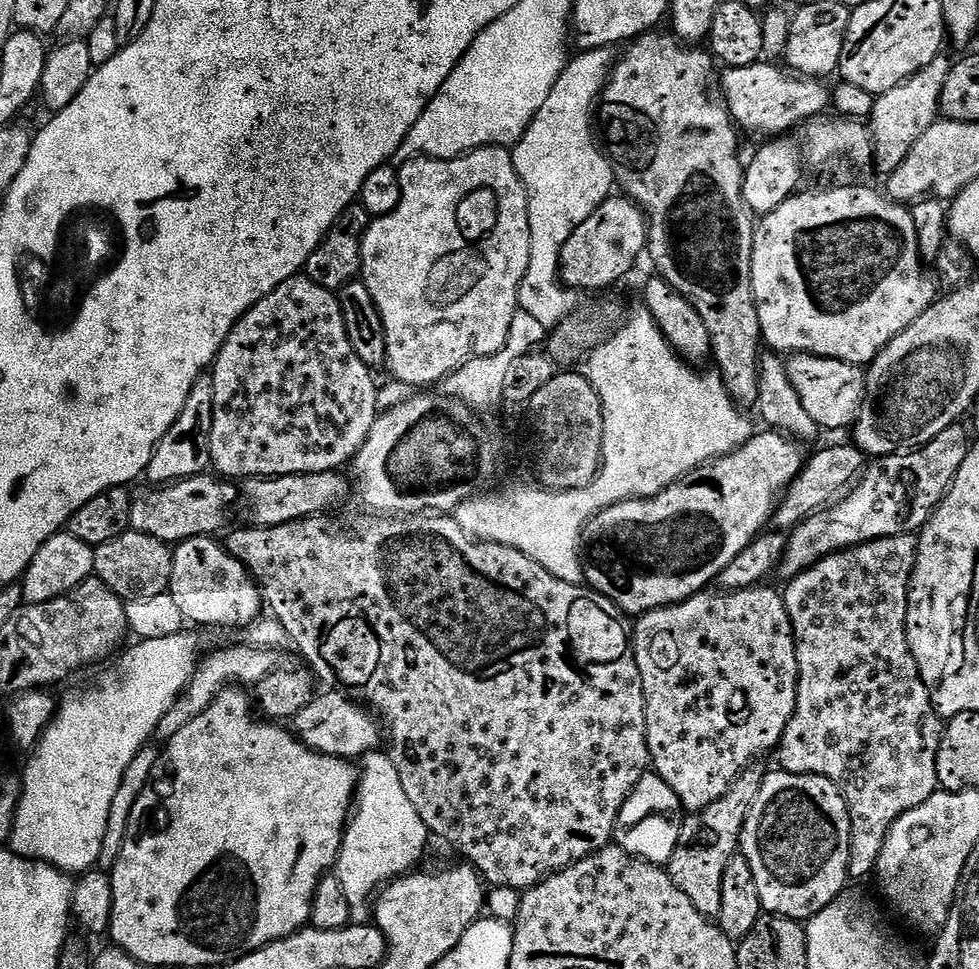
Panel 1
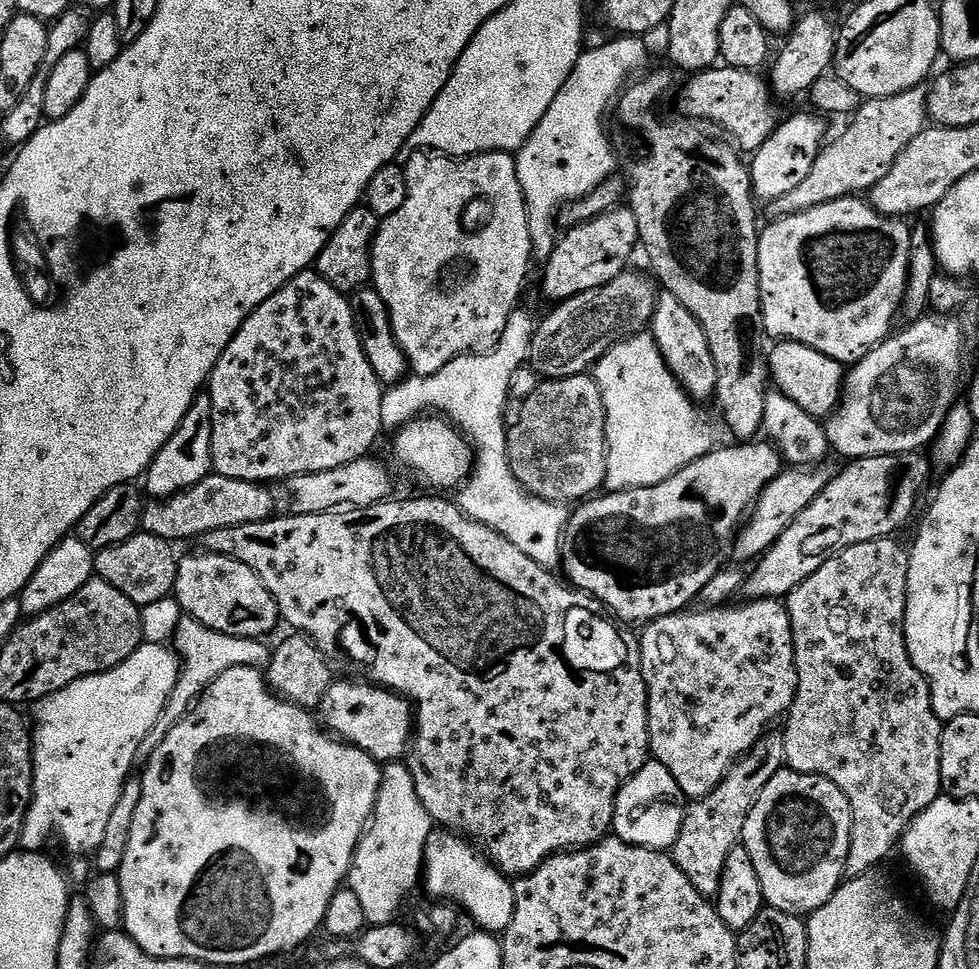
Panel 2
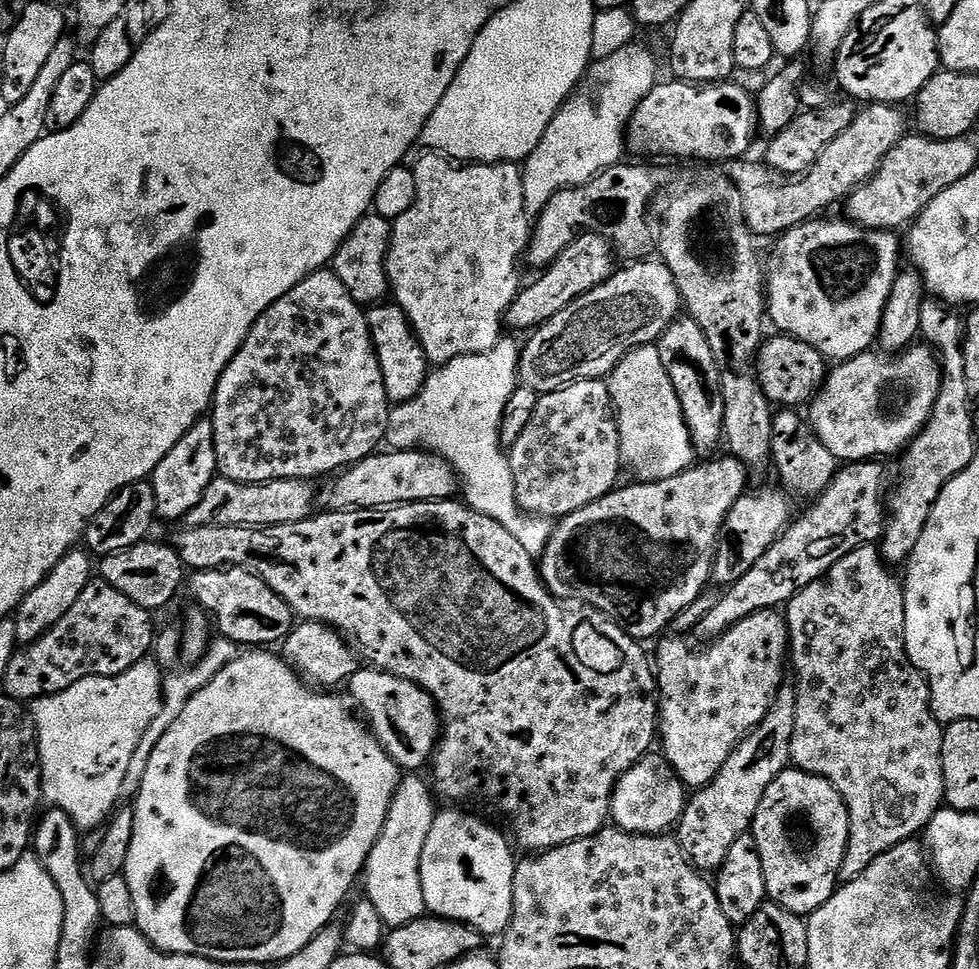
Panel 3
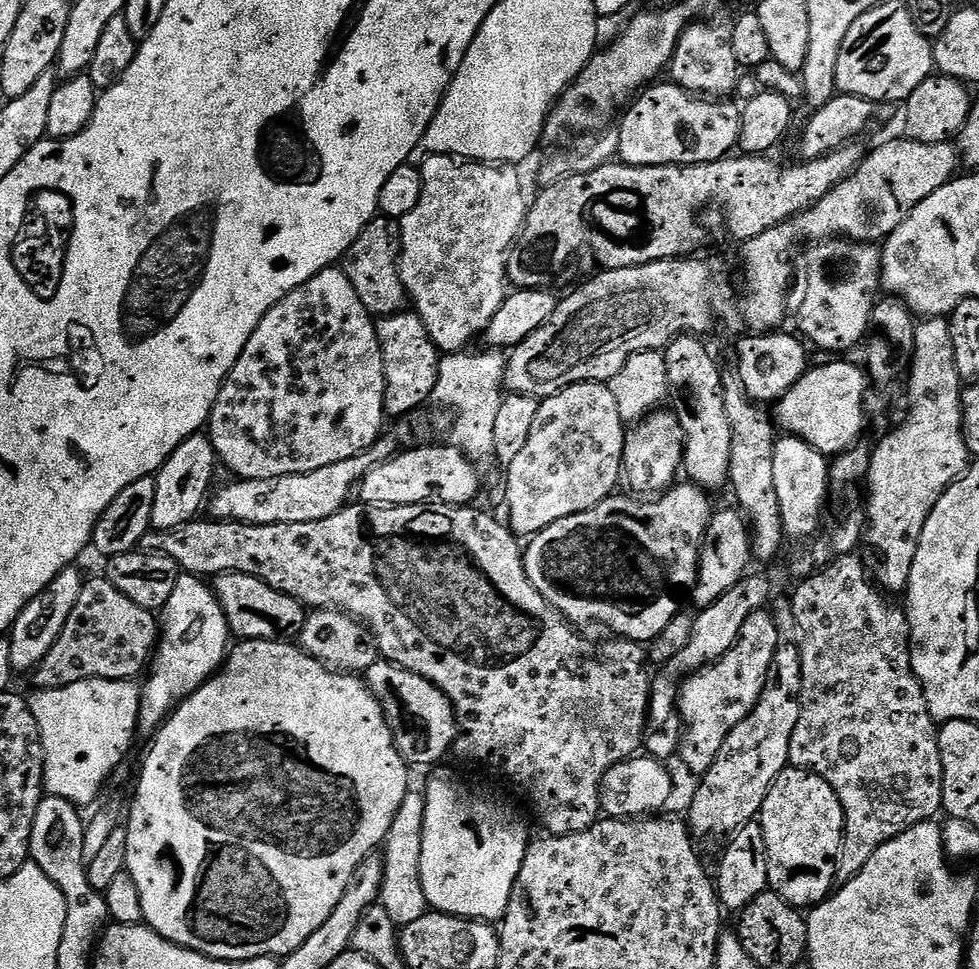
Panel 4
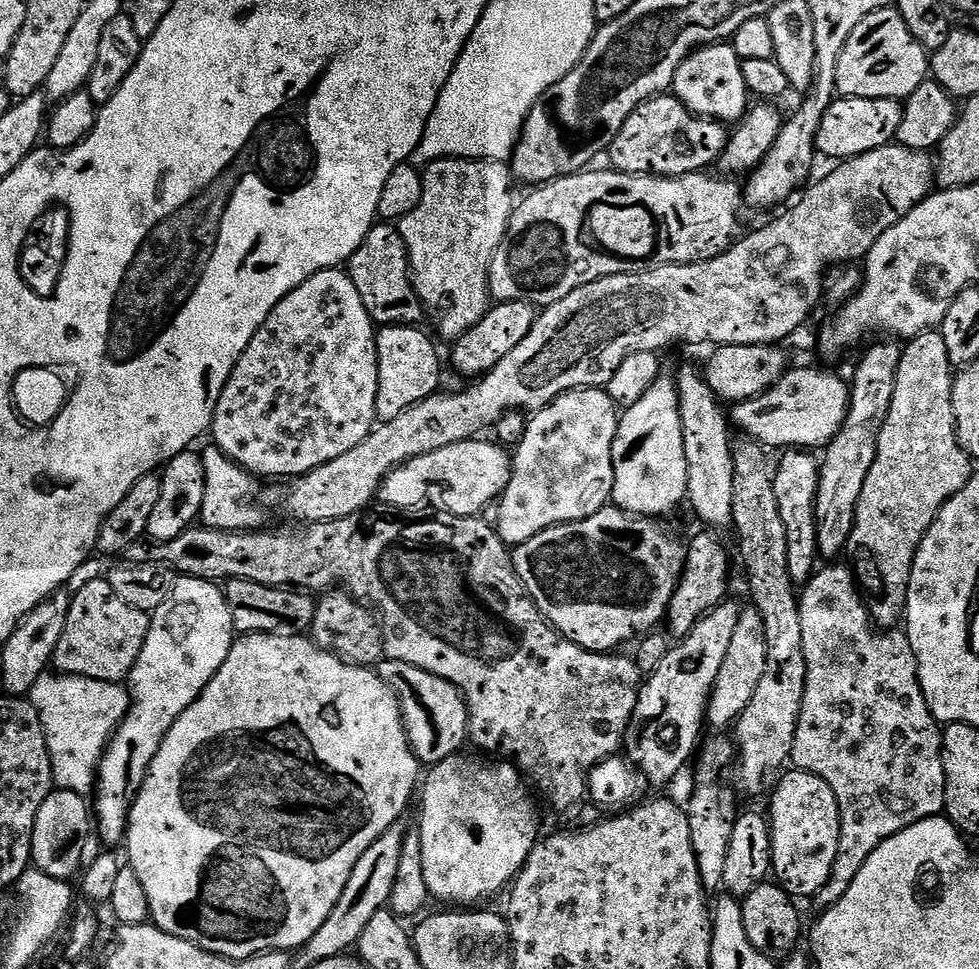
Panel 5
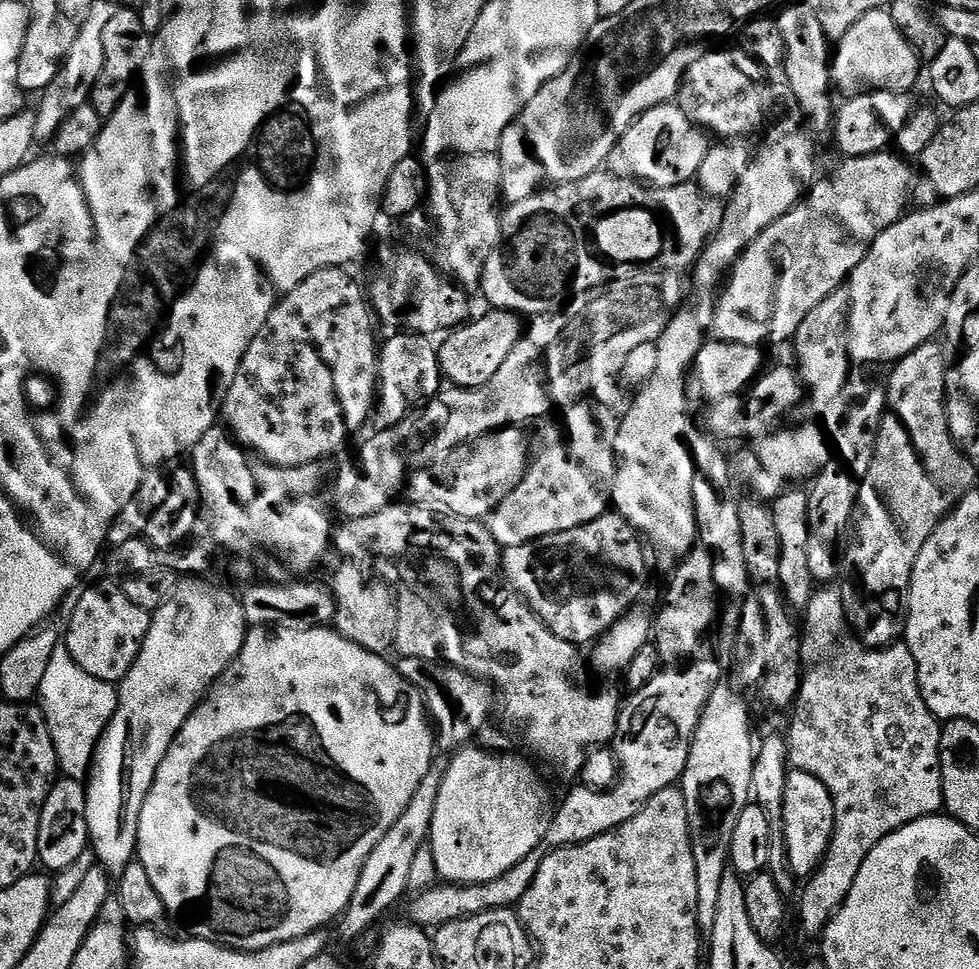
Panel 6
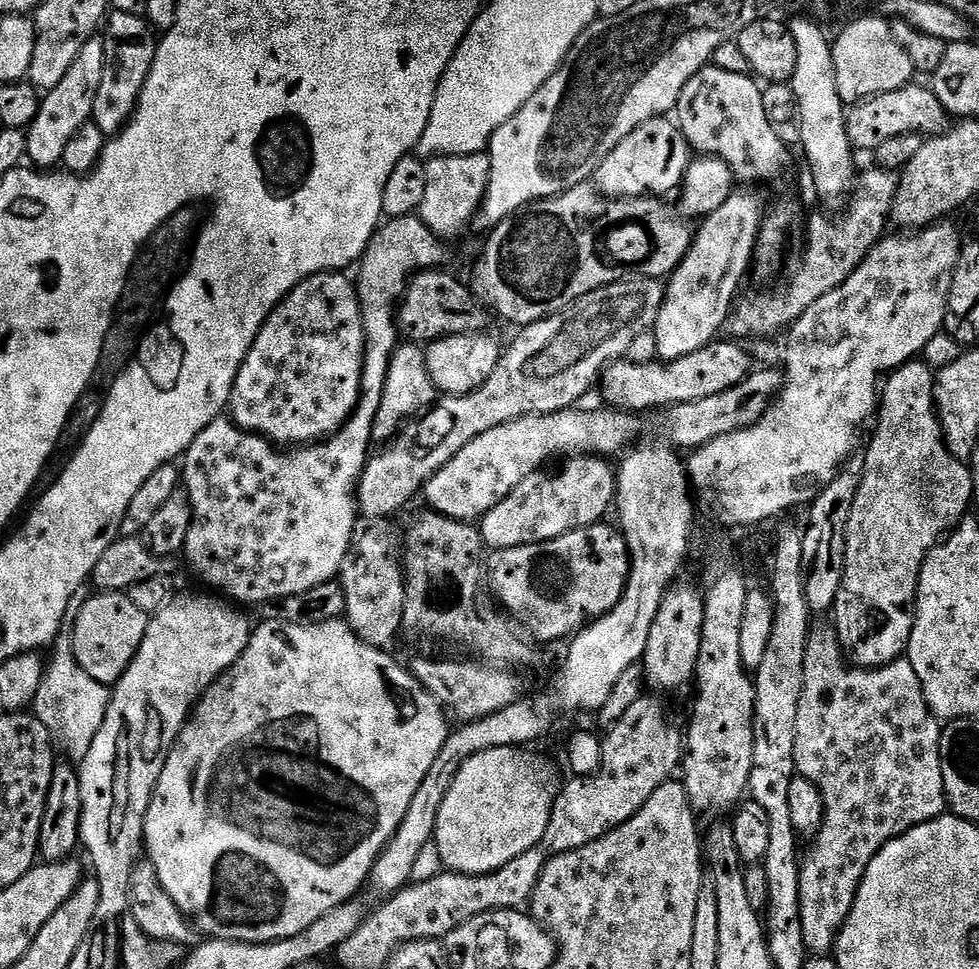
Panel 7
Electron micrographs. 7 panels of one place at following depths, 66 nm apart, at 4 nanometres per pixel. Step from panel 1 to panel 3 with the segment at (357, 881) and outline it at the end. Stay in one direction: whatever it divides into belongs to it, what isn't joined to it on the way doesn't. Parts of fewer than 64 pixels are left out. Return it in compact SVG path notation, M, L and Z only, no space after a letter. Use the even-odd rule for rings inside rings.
M408 774L396 787L396 796L392 799L392 809L388 812L386 822L382 826L382 834L378 834L378 842L370 850L362 873L363 895L378 910L378 918L382 918L385 929L406 926L410 922L421 919L426 909L422 898L422 849L426 846L426 838L430 834L430 826L434 822L437 809L408 808L408 800L404 796L424 796L430 792L430 784L420 774Z

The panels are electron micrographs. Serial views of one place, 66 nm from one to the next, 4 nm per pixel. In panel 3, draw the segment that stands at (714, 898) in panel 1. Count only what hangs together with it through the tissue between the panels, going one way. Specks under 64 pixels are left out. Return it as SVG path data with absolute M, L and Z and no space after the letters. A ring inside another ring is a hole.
M785 682L776 691L766 718L762 718L760 725L726 758L722 770L718 770L707 786L695 789L687 797L674 835L686 858L701 872L719 872L722 862L726 862L726 854L730 854L730 846L734 846L740 836L749 835L758 806L762 806L762 798L766 790L770 790L770 782L789 767L795 717L796 690L791 683Z

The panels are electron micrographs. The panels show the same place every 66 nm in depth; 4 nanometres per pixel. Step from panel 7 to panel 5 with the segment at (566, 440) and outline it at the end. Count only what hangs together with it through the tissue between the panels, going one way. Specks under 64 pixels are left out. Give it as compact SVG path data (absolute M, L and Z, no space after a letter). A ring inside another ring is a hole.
M488 438L454 442L398 465L382 482L379 503L392 510L435 510L455 516L480 516L491 500L499 501L512 477L509 449L507 452L484 439Z

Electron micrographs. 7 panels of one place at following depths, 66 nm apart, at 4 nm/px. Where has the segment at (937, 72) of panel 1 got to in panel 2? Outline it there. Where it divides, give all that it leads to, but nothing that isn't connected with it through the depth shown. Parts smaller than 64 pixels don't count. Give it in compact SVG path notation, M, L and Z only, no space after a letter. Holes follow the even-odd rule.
M921 86L902 94L865 99L850 123L852 125L833 144L832 141L825 143L820 149L810 174L806 174L806 179L795 190L771 201L773 217L793 216L826 202L871 193L872 187L890 174L890 166L898 162L898 154L902 154L929 123L928 88Z

